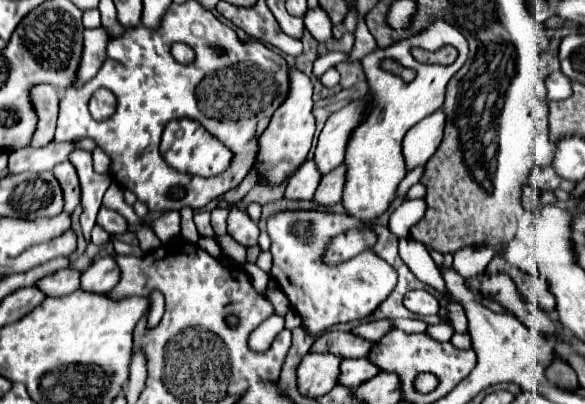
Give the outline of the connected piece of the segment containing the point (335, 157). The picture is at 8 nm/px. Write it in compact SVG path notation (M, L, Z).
M364 99L348 103L344 109L334 113L326 121L326 125L318 137L316 151L314 151L314 163L320 171L320 175L328 175L330 171L334 171L336 167L342 165L348 135L352 133L352 127L356 127L360 123L364 103L366 103Z

